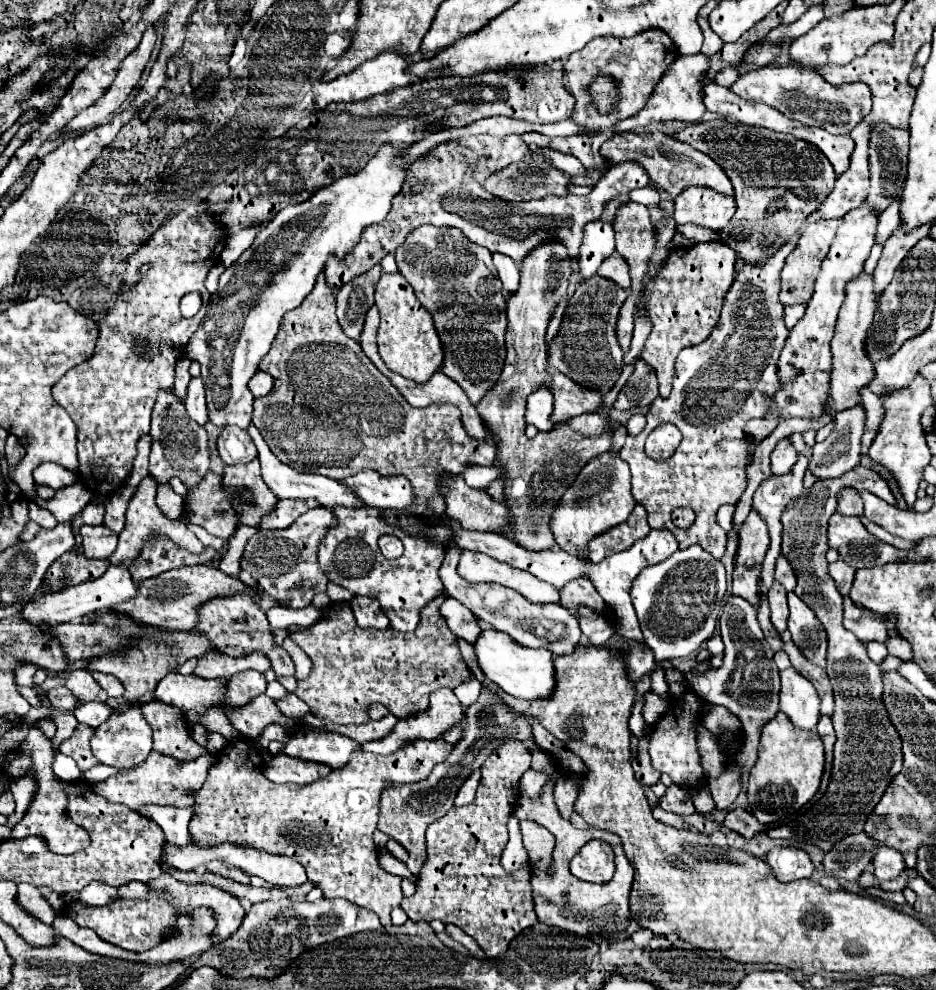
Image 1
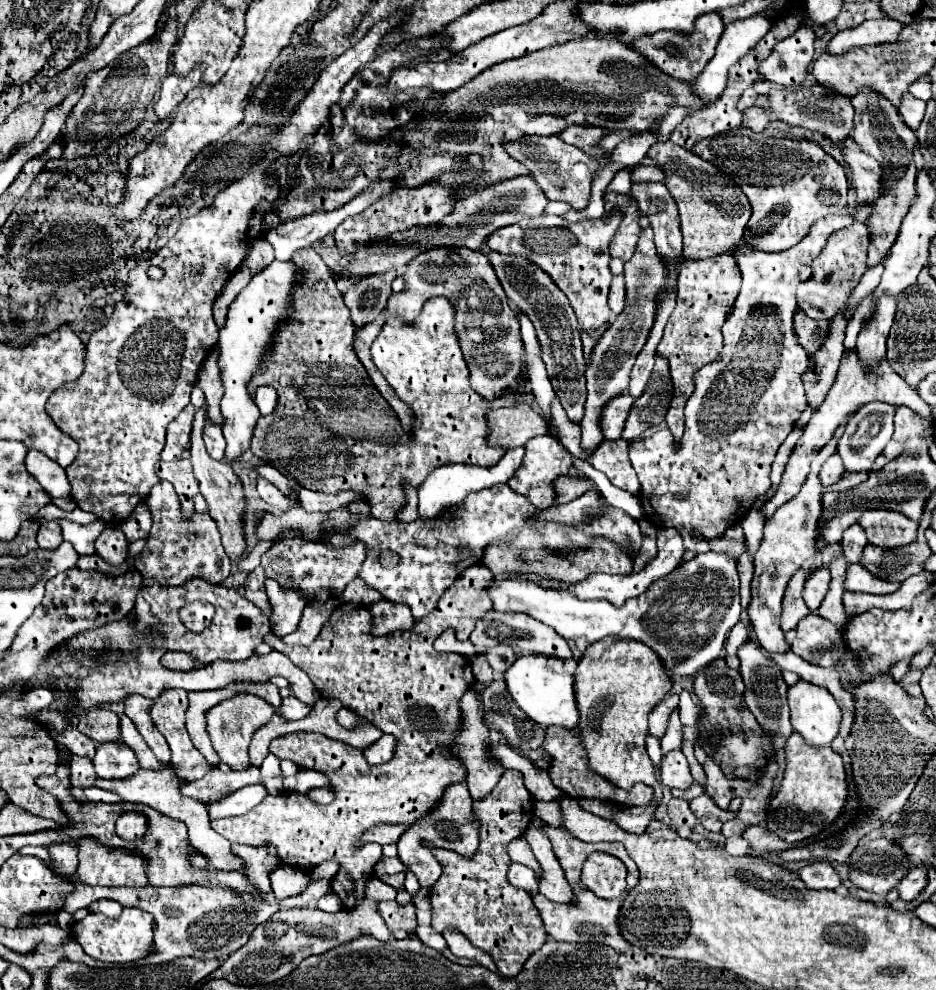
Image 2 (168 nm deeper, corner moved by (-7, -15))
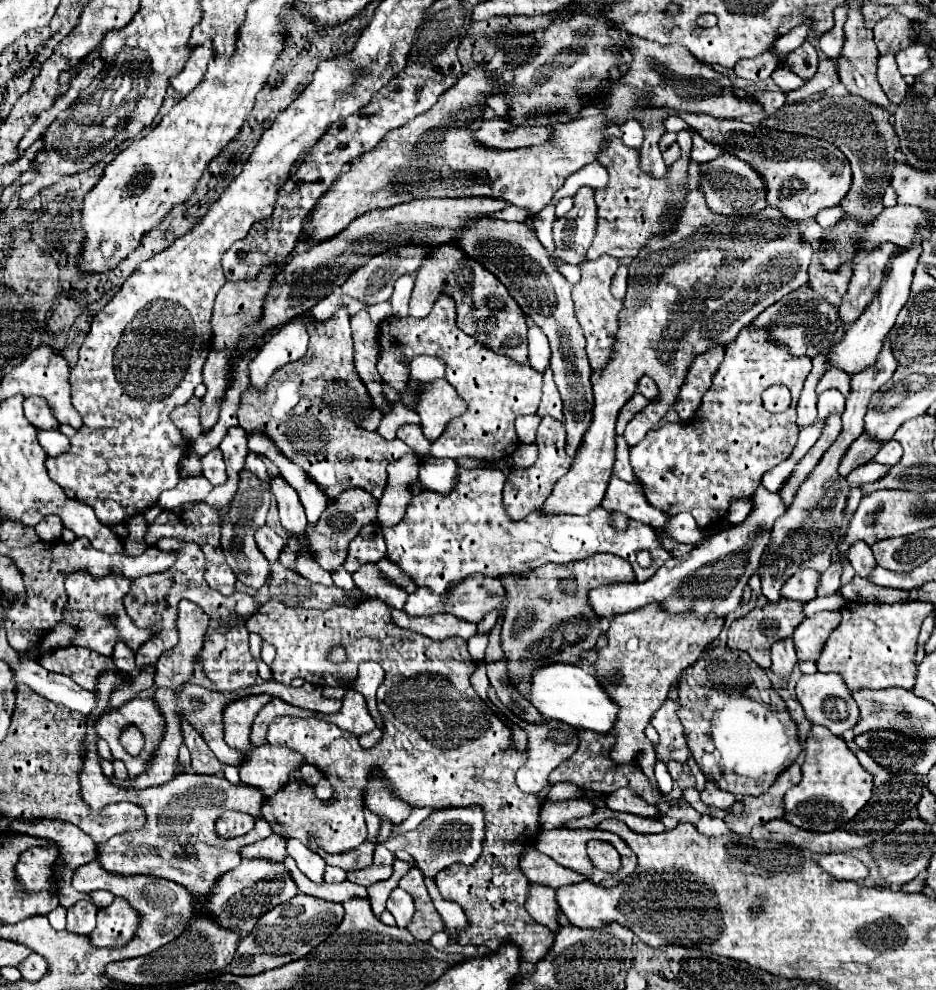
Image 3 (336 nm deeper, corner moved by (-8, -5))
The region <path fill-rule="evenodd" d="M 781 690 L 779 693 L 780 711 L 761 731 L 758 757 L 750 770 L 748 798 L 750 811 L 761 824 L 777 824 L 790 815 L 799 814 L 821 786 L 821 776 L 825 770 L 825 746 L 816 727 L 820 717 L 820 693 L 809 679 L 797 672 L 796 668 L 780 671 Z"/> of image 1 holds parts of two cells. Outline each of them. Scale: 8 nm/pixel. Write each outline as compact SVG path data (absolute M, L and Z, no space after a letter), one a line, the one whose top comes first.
M796 668L780 671L780 712L786 714L796 729L814 730L820 717L820 693Z
M779 711L777 716L765 724L761 731L758 757L753 769L750 770L748 798L751 803L751 813L756 816L756 820L761 824L770 825L781 823L790 815L799 814L805 804L807 805L819 790L823 770L825 770L825 746L823 746L820 734L817 734L816 729L809 731L796 729L793 723L790 723L788 716Z

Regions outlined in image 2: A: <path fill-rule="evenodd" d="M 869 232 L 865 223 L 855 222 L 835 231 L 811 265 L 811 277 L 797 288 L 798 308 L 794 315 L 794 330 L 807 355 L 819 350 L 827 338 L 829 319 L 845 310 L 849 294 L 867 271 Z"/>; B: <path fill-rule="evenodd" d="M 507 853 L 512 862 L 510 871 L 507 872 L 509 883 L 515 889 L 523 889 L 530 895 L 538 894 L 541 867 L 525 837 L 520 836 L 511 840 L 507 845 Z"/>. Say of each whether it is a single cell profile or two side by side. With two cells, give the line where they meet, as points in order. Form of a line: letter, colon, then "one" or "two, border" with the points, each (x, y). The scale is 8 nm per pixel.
A: two, border (799, 309), (811, 318), (828, 320)
B: two, border (512, 863), (521, 863), (527, 866), (537, 878)

